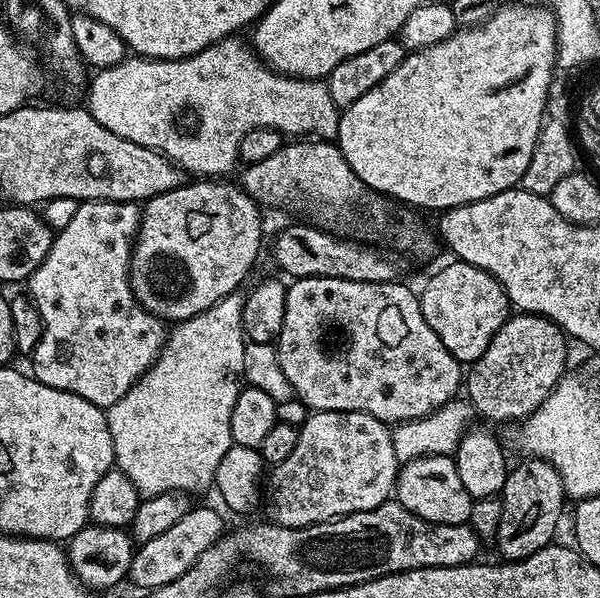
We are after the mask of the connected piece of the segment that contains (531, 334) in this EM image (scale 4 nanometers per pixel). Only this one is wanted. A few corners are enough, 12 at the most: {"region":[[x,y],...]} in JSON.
{"region":[[513,313],[471,363],[477,415],[519,423],[566,373],[569,339]]}

